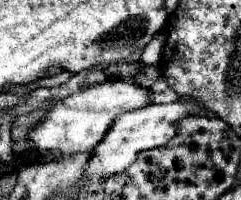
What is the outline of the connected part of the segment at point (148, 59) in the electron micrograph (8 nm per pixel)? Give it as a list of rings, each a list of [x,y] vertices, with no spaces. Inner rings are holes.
[[[159,32],[153,38],[153,42],[147,44],[147,48],[143,50],[139,62],[145,64],[145,66],[155,66],[161,60],[161,56],[163,56],[163,46],[165,46],[165,32]]]

